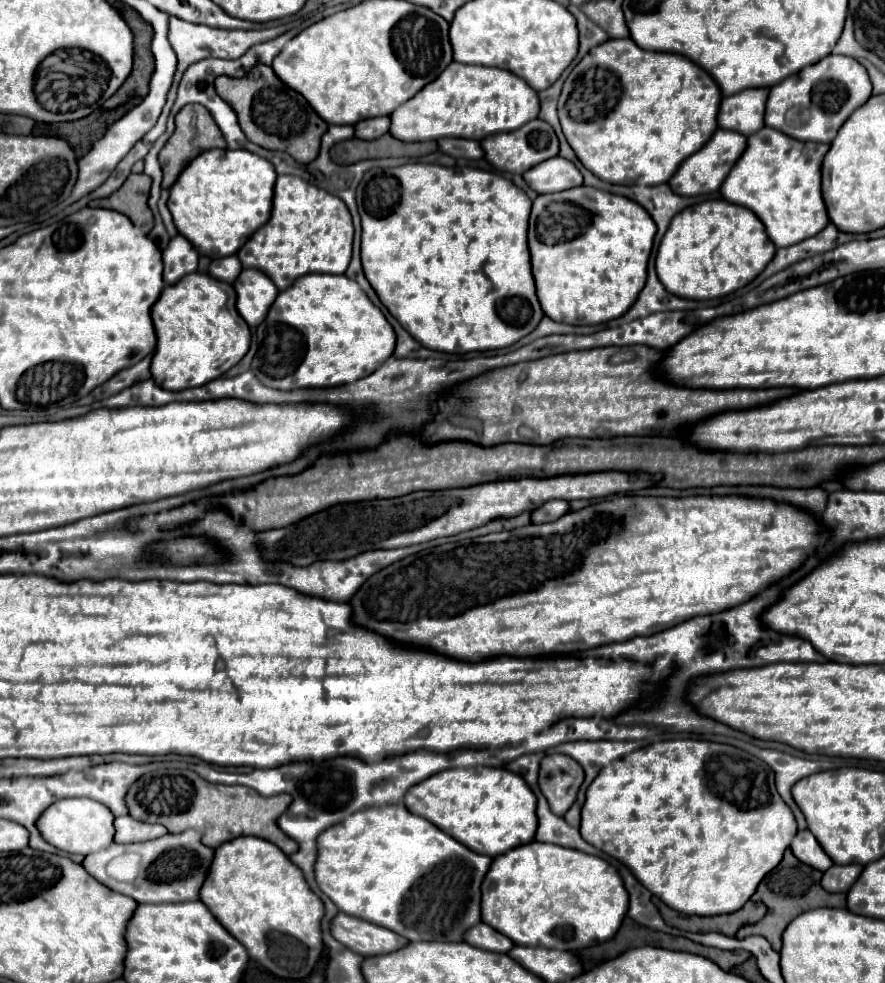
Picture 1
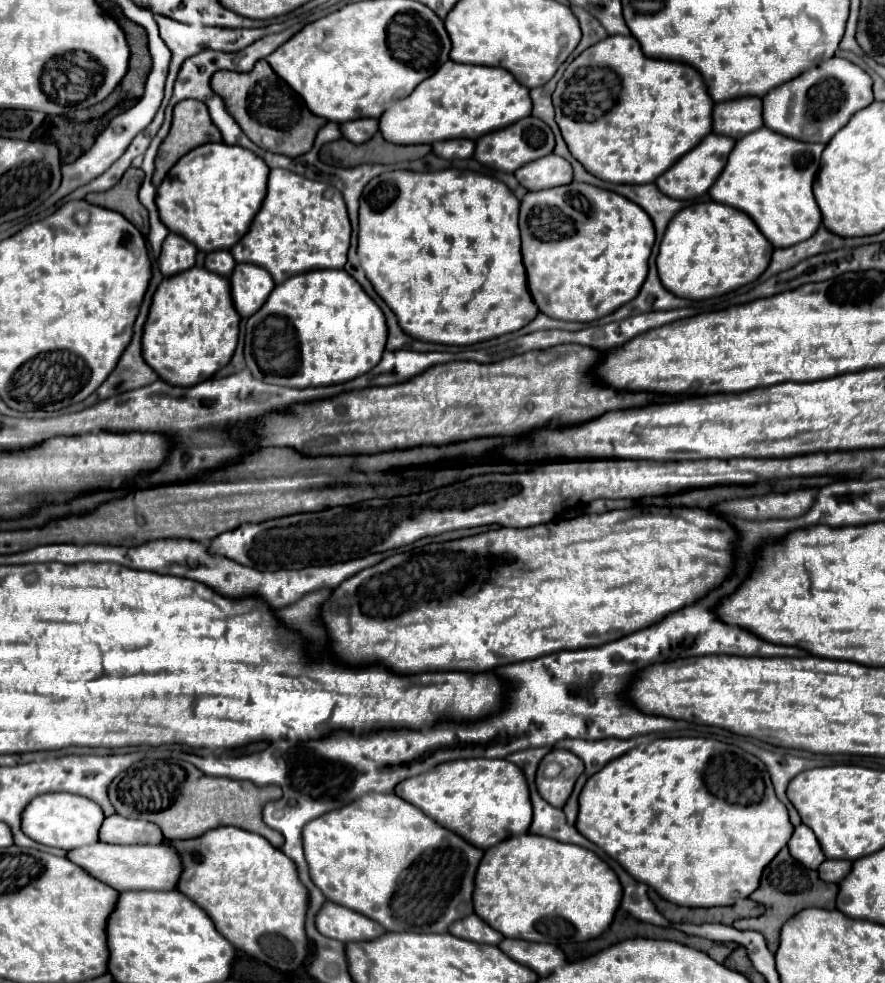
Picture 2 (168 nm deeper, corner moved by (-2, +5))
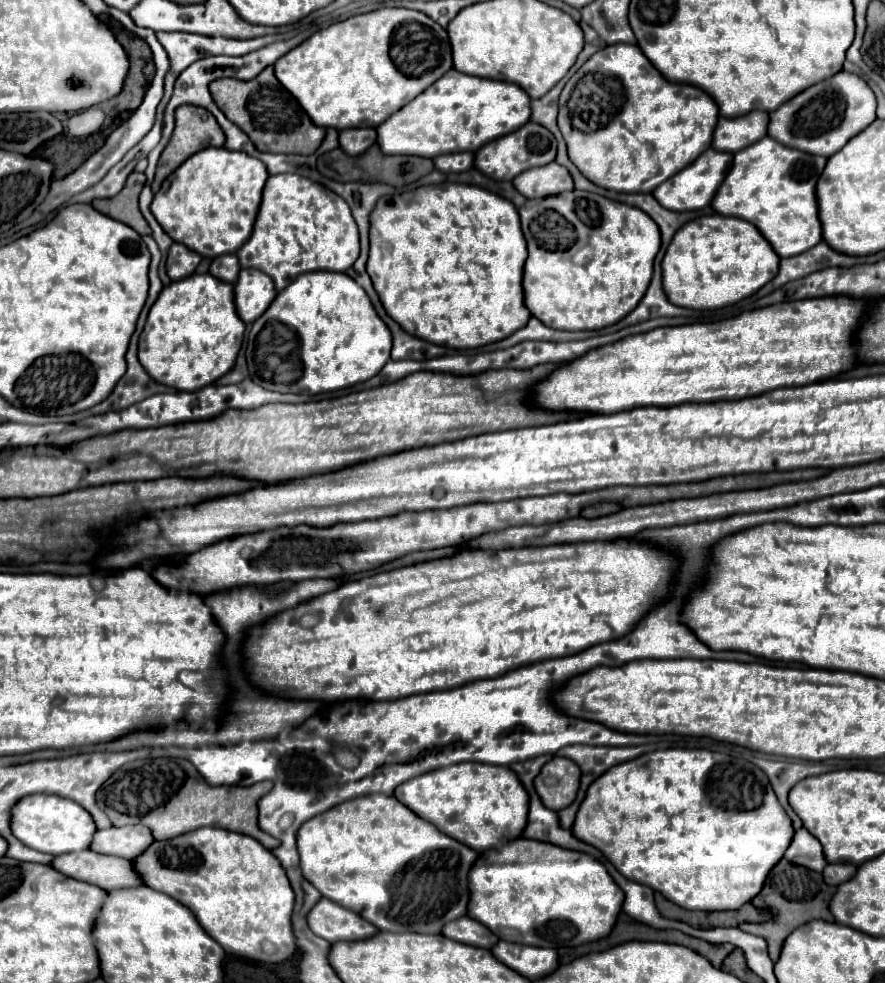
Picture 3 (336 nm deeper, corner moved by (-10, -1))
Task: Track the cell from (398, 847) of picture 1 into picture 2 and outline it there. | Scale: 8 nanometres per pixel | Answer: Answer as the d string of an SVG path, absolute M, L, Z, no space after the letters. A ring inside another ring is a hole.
M364 794L362 798L358 798L356 802L352 802L350 806L342 808L342 810L332 810L330 814L316 818L314 822L306 824L306 830L302 832L304 836L304 850L306 850L306 862L310 866L310 878L312 882L324 892L324 896L330 902L336 902L340 906L346 906L350 910L356 910L376 922L380 922L386 930L390 932L448 932L450 924L454 924L460 918L466 918L470 914L474 914L474 906L472 906L472 892L474 892L474 876L476 870L480 866L480 860L484 856L484 850L472 846L470 842L466 842L464 838L460 838L458 834L438 826L434 820L430 820L422 810L418 810L416 806L412 806L410 802L402 800L396 794Z

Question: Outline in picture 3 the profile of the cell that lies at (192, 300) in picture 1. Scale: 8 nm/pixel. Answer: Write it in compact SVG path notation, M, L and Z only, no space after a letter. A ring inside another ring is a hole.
M192 274L162 288L140 334L138 360L152 380L194 392L216 382L236 362L244 324L234 312L234 286L210 274Z

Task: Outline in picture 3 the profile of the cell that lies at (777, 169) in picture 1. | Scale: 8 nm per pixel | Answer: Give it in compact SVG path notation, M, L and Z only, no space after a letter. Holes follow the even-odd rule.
M764 136L758 144L750 144L750 148L734 154L732 170L718 188L712 208L720 216L736 216L754 224L780 258L798 256L798 252L806 252L822 240L816 208L816 182L824 164L824 156L810 156Z

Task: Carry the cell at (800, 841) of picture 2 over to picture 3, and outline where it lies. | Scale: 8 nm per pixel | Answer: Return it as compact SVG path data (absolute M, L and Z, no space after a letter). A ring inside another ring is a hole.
M800 828L794 834L792 844L784 852L784 858L792 864L804 866L814 872L822 872L824 866L828 864L826 858L822 856L822 844L818 844L818 840L814 840L814 836L810 836L810 832L806 832L806 828Z

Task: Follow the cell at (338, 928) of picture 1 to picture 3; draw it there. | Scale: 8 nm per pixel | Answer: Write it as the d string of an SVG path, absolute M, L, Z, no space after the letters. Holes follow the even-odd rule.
M320 898L308 912L308 926L316 936L328 942L366 940L378 932L374 924L362 920L362 916L356 912L342 908L340 904L326 898Z

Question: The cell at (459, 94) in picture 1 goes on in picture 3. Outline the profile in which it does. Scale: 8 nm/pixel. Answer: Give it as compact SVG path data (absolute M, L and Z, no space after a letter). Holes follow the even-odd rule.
M450 70L446 72L446 76L438 80L438 84L426 88L426 92L418 94L410 104L406 104L384 124L380 124L376 128L378 134L376 142L382 154L408 154L408 156L436 158L452 152L476 152L482 144L496 140L498 136L506 136L506 132L514 132L514 128L522 128L522 124L526 124L528 120L530 120L530 98L516 84L506 84L488 78L474 78Z

